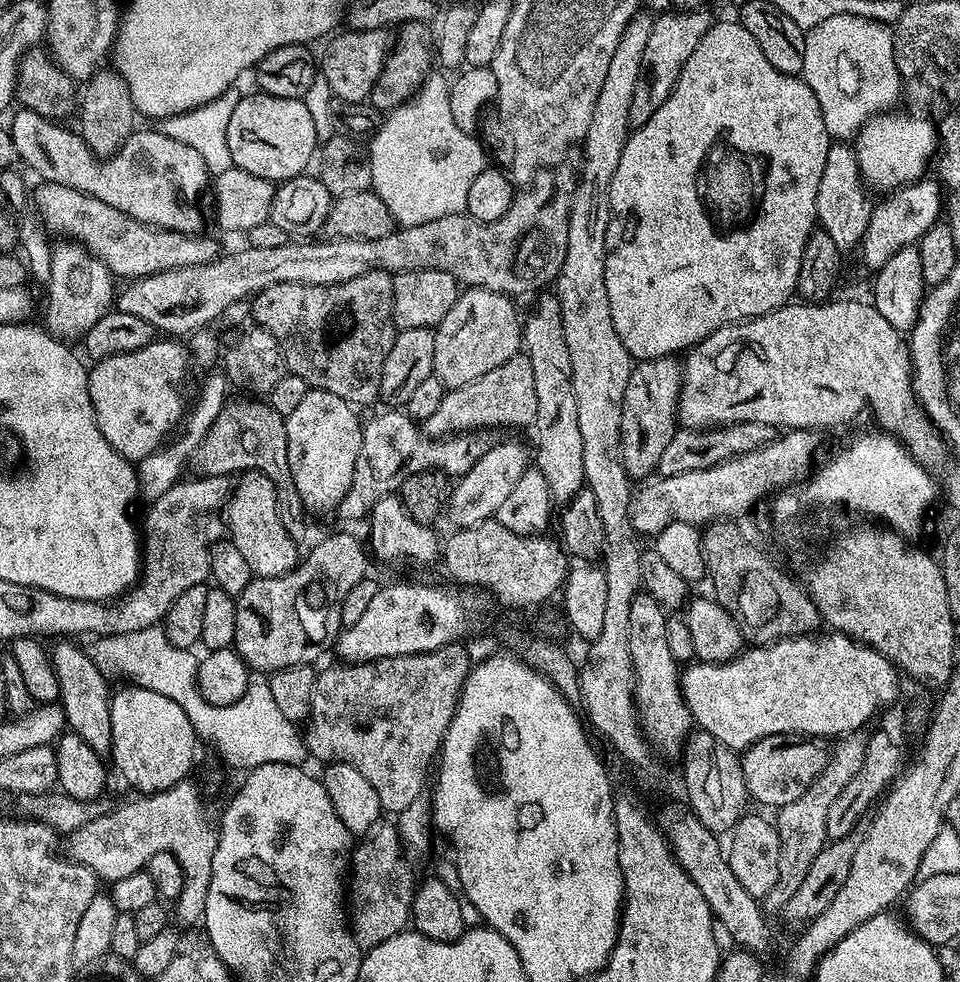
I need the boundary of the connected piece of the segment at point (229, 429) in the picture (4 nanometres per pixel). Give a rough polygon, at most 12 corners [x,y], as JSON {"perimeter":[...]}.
{"perimeter":[[227,403],[195,453],[199,475],[266,474],[299,548],[313,545],[294,485],[286,418]]}

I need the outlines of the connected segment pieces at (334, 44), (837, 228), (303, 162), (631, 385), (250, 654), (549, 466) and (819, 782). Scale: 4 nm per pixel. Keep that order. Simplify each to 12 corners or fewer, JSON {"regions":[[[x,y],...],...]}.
{"regions":[[[344,30],[323,45],[318,68],[337,101],[371,97],[389,33]],[[833,143],[816,218],[841,253],[864,237],[874,207],[855,147]],[[256,90],[234,106],[233,165],[279,182],[318,152],[303,99]],[[641,360],[622,398],[622,462],[659,469],[678,431],[684,369]],[[348,532],[235,597],[253,673],[315,665],[369,575]],[[535,297],[522,348],[538,393],[534,464],[563,506],[585,487],[560,300]],[[865,737],[837,739],[826,770],[782,806],[780,873],[763,897],[783,913],[829,843],[826,814],[862,767]]]}

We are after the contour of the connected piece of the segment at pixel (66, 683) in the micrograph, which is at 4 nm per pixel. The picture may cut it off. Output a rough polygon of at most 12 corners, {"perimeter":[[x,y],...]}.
{"perimeter":[[79,643],[51,649],[67,727],[112,751],[109,677]]}

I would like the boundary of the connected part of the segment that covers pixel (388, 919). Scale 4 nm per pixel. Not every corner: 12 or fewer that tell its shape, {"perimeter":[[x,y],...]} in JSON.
{"perimeter":[[399,827],[351,853],[350,927],[361,950],[409,927],[414,883]]}

